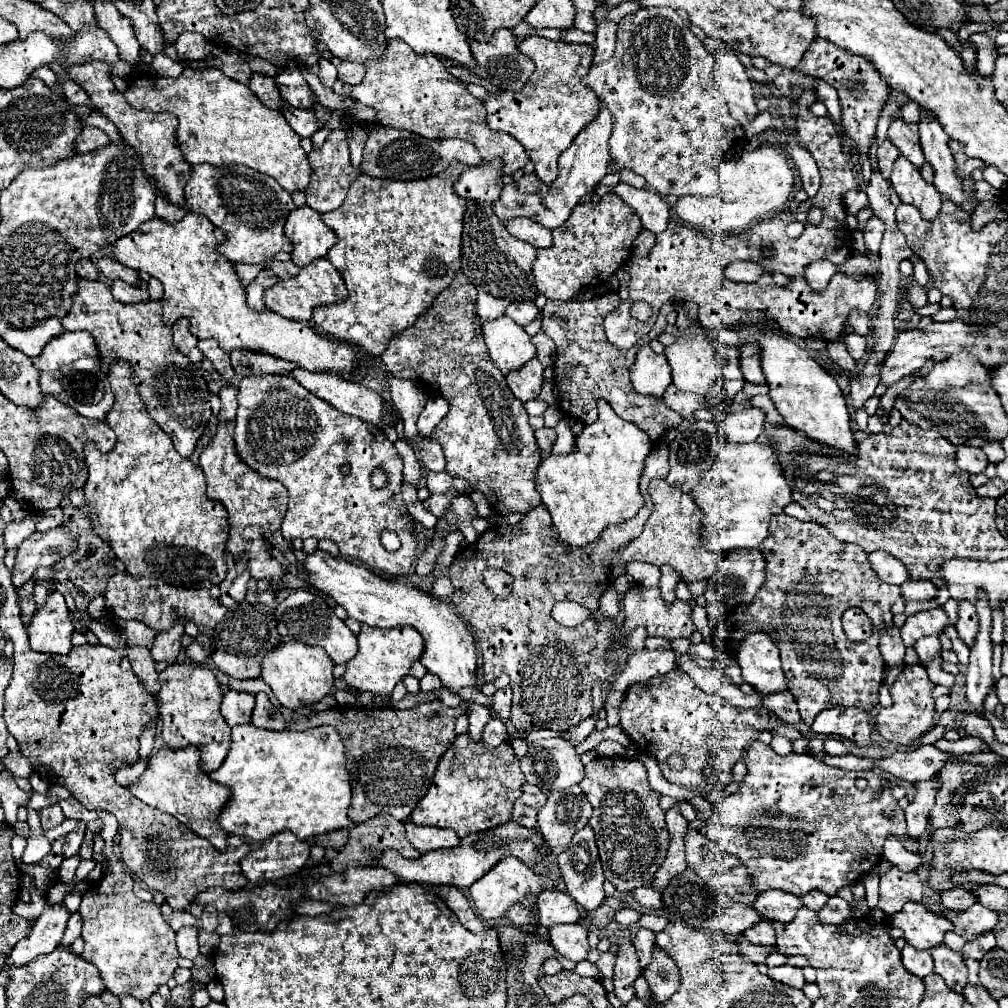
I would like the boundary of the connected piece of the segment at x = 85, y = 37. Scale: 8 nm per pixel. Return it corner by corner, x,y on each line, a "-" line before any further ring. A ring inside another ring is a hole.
83,26
75,34
73,42
67,44
65,54
71,64
83,64
87,60
101,60
111,66
119,60
117,46
109,40
107,32
103,32
97,26

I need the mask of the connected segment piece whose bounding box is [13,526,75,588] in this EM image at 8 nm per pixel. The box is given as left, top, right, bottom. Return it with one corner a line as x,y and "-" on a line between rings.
57,526
47,532
35,532
23,540
17,548
17,560
13,568
13,586
19,588
29,582
39,566
53,566
59,560
75,552
75,540
67,528

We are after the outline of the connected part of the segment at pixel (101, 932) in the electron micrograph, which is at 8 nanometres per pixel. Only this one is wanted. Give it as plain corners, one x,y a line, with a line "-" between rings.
73,796
59,806
67,818
83,820
87,824
93,820
103,822
101,830
101,838
105,840
103,856
109,866
97,882
95,892
91,888
89,894
83,896
79,906
79,914
83,918
81,938
85,942
85,950
81,956
99,970
109,992
113,992
115,996
123,996
125,992
129,992
137,1000
145,1000
153,992
157,992
161,984
167,984
167,980
173,978
179,958
179,952
175,948
175,930
161,916
159,904
155,904
153,900
143,902
133,893
133,878
126,872
113,848
115,846
113,840
117,834
117,820
111,814
91,812
83,808

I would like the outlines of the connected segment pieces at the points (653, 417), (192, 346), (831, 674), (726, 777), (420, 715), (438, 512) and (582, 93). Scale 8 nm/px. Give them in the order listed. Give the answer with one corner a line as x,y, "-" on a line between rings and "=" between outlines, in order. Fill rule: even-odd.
609,292
603,296
591,298
587,302
547,300
543,308
543,332
555,342
553,382
557,386
557,404
565,416
573,416
585,424
593,424
597,420
597,400
605,398
623,420
637,424
643,432
649,434
653,442
657,442
665,430
681,424
683,418
675,414
661,398
637,394
629,380
629,372
631,372
631,364
635,362
635,352
665,330
665,324
667,324
665,316
671,310
675,310
675,306
665,304
661,308
657,322
645,340
641,340
631,350
617,350
611,342
607,342
607,336
603,332
603,320
619,304
621,304
621,298
617,292
=
181,318
173,324
173,342
175,342
175,348
187,356
191,362
199,362
203,360
203,354
201,350
197,348
197,338
189,332
189,322
187,318
=
775,514
769,522
769,536
759,546
763,552
765,564
767,564
767,580
763,582
763,588
759,588
759,596
751,600
751,604
741,604
739,608
733,608
727,616
723,616
715,626
715,650
725,656
735,656
739,642
747,634
755,632
767,632
771,640
777,642
781,650
783,670
789,680
789,692
793,694
801,720
811,726
815,716
827,708
835,706
859,706
867,712
877,704
877,690
883,682
885,672
885,660
879,652
879,631
890,627
893,623
893,602
901,596
897,586
889,586
879,576
875,576
867,552
855,544
845,544
831,536
827,528
815,524
815,522
799,522
793,516
787,514
-
847,608
861,608
869,620
873,622
874,630
869,640
853,642
845,636
845,630
841,626
841,616
=
681,670
651,678
647,684
633,684
621,702
619,716
625,734
639,750
645,750
657,760
665,780
687,788
705,788
701,784
706,783
706,779
715,779
715,775
710,774
706,778
703,768
714,769
717,762
721,762
723,783
729,784
733,778
733,764
743,756
743,750
749,746
749,742
755,740
755,734
765,730
769,722
769,712
765,708
743,710
731,704
721,704
721,696
705,694
-
673,752
685,756
685,770
675,772
667,766
667,758
-
707,762
709,764
705,767
=
419,702
411,710
397,708
331,708
313,716
299,716
279,706
289,730
307,730
307,726
331,724
341,734
347,748
347,770
353,786
349,818
355,824
367,822
375,814
391,814
407,820
419,800
427,794
437,762
455,742
455,718
461,708
447,708
437,702
=
449,492
449,494
443,494
443,496
435,496
435,498
427,498
427,500
423,500
423,506
431,512
431,514
435,514
437,518
441,518
445,512
447,512
447,508
449,508
449,504
451,504
451,500
457,496
457,492
=
529,36
519,42
519,50
533,58
535,72
525,84
523,92
501,92
499,96
489,94
483,102
487,108
487,124
493,130
507,132
523,144
529,158
535,162
535,174
541,182
549,184
557,178
557,158
571,146
579,130
583,130
599,114
599,98
581,84
581,78
591,68
593,48
589,44
565,44
539,36
-
563,118
567,132
541,132
547,130
551,120

